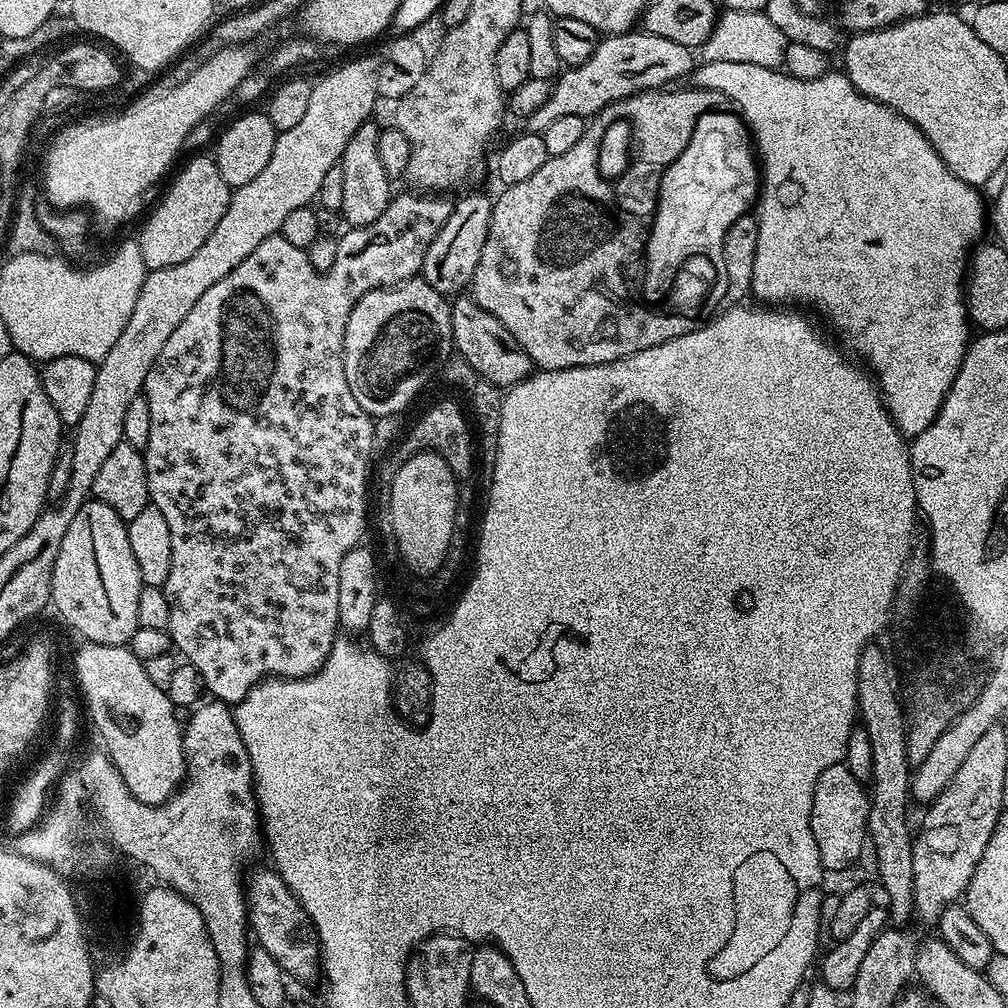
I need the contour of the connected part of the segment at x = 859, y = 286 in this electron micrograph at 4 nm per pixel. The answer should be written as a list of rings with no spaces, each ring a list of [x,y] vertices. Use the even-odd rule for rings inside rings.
[[[704,60],[703,63],[695,69],[694,76],[697,76],[699,87],[707,88],[711,91],[720,93],[721,97],[732,99],[731,107],[735,109],[741,120],[747,124],[747,129],[751,139],[754,141],[755,151],[758,153],[758,164],[762,169],[762,187],[758,193],[758,208],[760,212],[755,213],[758,230],[758,250],[754,250],[754,274],[752,275],[751,295],[756,295],[757,301],[763,302],[768,306],[804,306],[800,304],[813,304],[830,323],[836,327],[838,335],[844,339],[843,347],[849,353],[857,352],[861,356],[861,361],[868,360],[867,367],[870,369],[875,381],[880,385],[880,394],[884,397],[884,406],[888,413],[892,416],[892,421],[896,424],[896,429],[899,430],[905,438],[914,438],[918,434],[922,434],[922,430],[926,430],[926,426],[930,426],[930,422],[934,422],[934,418],[938,414],[938,410],[944,405],[946,394],[950,390],[950,386],[954,382],[954,378],[958,374],[958,370],[962,366],[962,358],[970,343],[970,335],[968,336],[968,328],[970,329],[970,321],[968,319],[968,310],[966,307],[966,269],[970,264],[970,253],[981,243],[984,228],[986,232],[986,208],[984,212],[985,197],[982,195],[979,187],[962,182],[962,178],[958,178],[946,166],[946,162],[942,162],[942,158],[934,150],[932,143],[925,138],[922,130],[918,130],[918,126],[914,126],[914,122],[910,122],[902,114],[898,114],[892,108],[888,108],[885,104],[879,104],[877,100],[870,99],[866,94],[862,94],[850,82],[850,78],[845,76],[843,71],[824,72],[821,76],[816,76],[813,80],[803,80],[800,76],[787,76],[786,73],[780,72],[779,67],[769,66],[766,64],[755,64],[754,62],[718,62],[717,60]]]

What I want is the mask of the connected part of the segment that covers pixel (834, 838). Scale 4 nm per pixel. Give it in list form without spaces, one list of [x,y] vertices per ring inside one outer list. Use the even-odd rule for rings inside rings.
[[[844,762],[830,766],[822,770],[822,778],[814,786],[814,802],[812,803],[812,813],[810,814],[810,826],[814,834],[814,842],[818,846],[820,855],[820,867],[832,872],[840,872],[843,868],[848,868],[860,856],[864,844],[866,848],[866,837],[868,833],[868,809],[870,792],[867,787],[854,776]]]

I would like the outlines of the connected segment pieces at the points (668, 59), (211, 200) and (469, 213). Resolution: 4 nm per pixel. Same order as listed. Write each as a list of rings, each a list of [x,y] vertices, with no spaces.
[[[633,30],[605,35],[601,39],[600,45],[594,50],[594,54],[590,54],[590,58],[586,58],[586,62],[565,67],[560,75],[556,77],[552,84],[550,98],[546,98],[546,102],[542,102],[542,106],[538,106],[538,110],[534,110],[534,114],[526,117],[527,131],[543,134],[546,126],[550,126],[550,122],[556,121],[557,118],[567,118],[569,114],[591,118],[606,106],[610,106],[627,96],[675,85],[680,82],[675,82],[675,80],[680,80],[688,71],[688,75],[693,71],[692,56],[694,56],[693,49],[678,46],[678,42],[670,42],[670,38],[662,38],[658,34],[647,30]]]
[[[196,154],[176,176],[176,181],[168,188],[168,193],[160,200],[160,205],[148,216],[138,243],[144,259],[145,269],[178,266],[210,238],[214,226],[218,226],[222,214],[226,214],[233,189],[222,178],[215,159],[208,154]]]
[[[472,192],[453,203],[450,218],[446,218],[446,226],[438,230],[434,242],[430,242],[430,250],[426,250],[426,258],[422,269],[422,279],[434,290],[438,290],[445,298],[455,297],[463,293],[471,285],[474,274],[478,270],[478,258],[482,258],[482,246],[486,246],[486,234],[492,221],[493,197],[483,196],[480,192]]]

